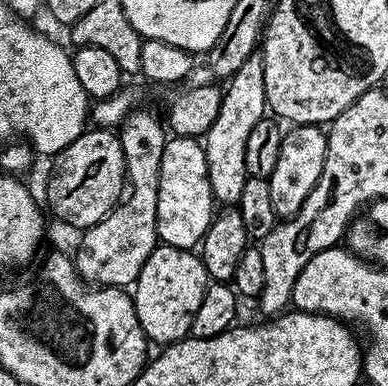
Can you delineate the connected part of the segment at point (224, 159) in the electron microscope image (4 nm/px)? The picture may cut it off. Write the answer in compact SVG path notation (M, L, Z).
M259 50L243 62L239 70L229 78L228 84L228 88L226 86L221 94L219 115L215 117L215 122L211 122L211 130L207 130L203 137L211 194L221 206L235 206L243 194L243 185L249 177L246 170L247 139L267 114L266 82L263 79L263 60Z

